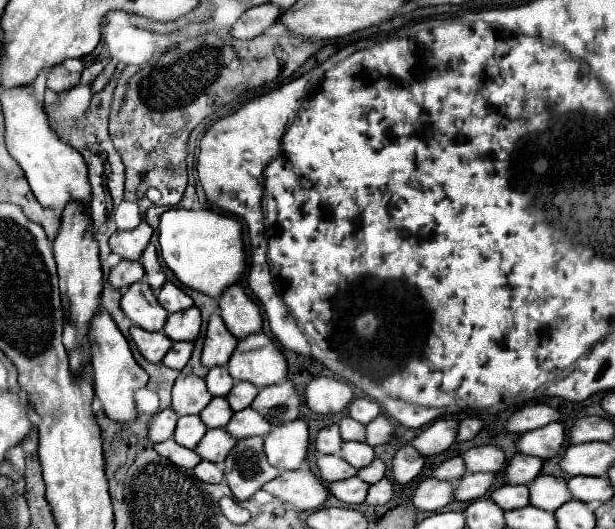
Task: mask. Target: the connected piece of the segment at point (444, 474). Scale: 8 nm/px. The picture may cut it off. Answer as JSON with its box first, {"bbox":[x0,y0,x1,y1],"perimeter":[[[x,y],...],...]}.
{"bbox":[433,457,467,483],"perimeter":[[[453,457],[453,459],[447,459],[445,463],[441,463],[441,465],[433,471],[433,477],[435,477],[435,479],[449,481],[449,483],[457,483],[465,473],[467,473],[465,461],[463,461],[461,457]]]}

